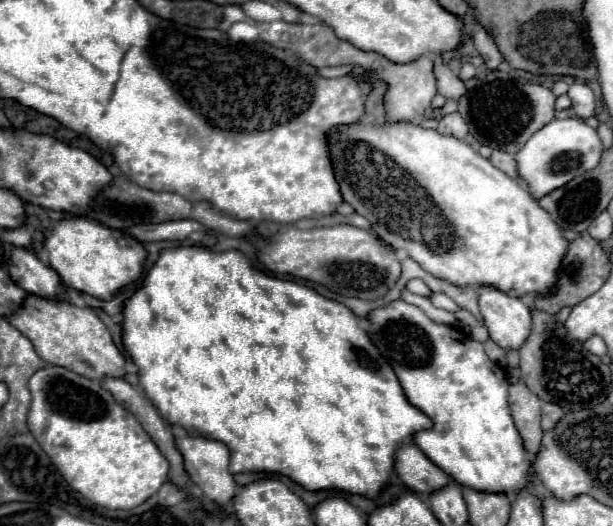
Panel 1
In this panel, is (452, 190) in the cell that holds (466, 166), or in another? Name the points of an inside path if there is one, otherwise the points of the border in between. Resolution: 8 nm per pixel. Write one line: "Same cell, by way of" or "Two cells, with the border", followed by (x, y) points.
Same cell, by way of (457, 175)

